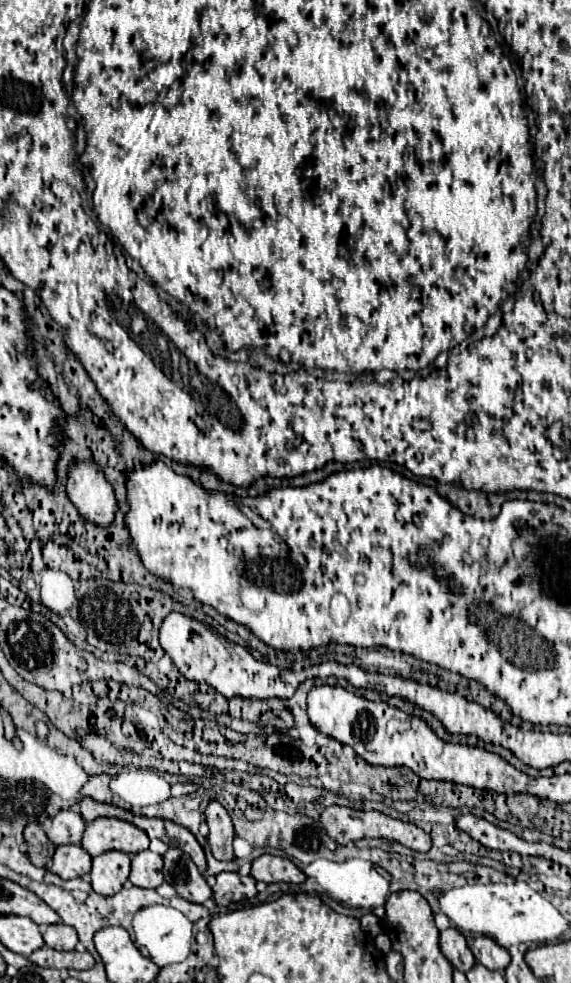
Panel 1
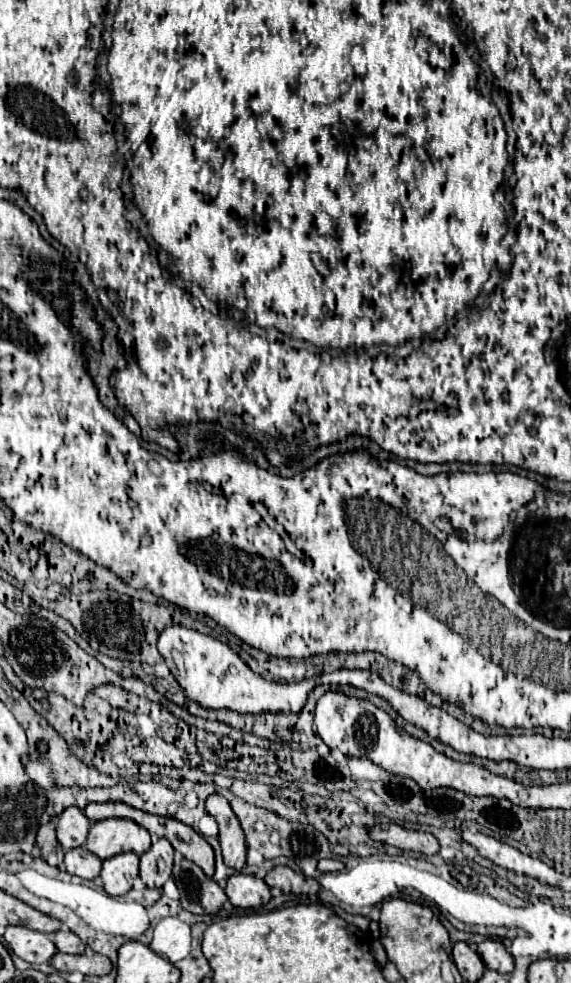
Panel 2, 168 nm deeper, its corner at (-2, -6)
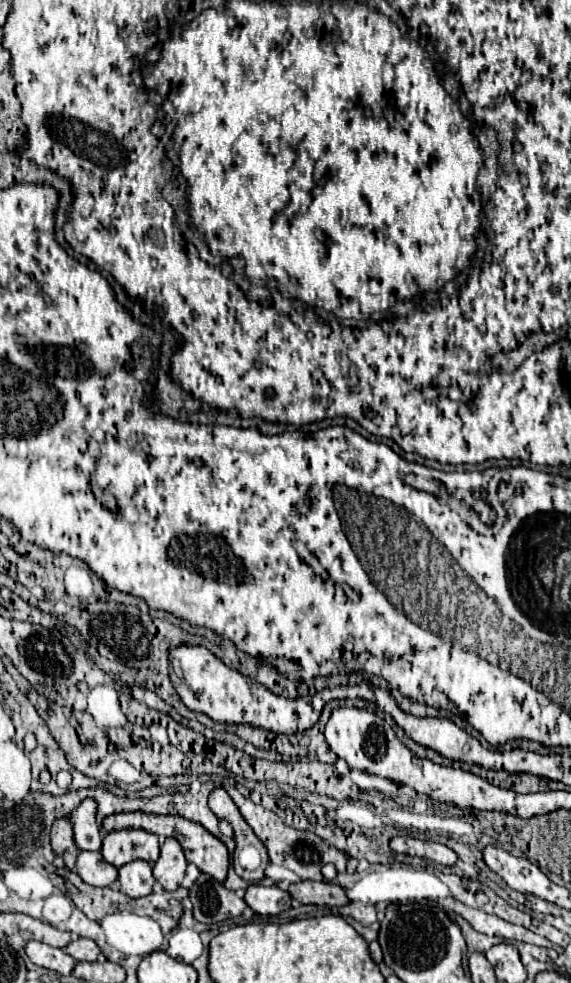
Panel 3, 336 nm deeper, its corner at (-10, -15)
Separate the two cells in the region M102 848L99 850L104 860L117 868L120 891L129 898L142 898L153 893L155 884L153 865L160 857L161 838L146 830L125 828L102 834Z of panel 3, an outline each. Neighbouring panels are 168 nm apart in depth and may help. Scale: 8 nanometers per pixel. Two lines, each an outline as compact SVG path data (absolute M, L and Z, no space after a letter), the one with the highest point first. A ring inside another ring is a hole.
M125 828L102 834L104 860L120 868L132 860L145 860L154 865L160 857L161 838L146 830Z
M132 860L124 866L117 868L120 891L129 898L142 898L153 893L155 884L153 865L145 860Z

